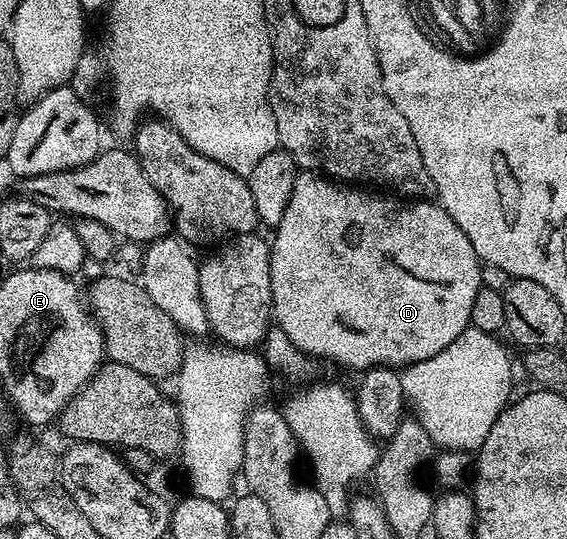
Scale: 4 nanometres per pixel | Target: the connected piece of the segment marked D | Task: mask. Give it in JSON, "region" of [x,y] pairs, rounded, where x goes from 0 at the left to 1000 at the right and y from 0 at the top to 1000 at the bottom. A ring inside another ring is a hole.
{"region":[[[533,314],[520,334],[506,393],[499,393],[499,408],[492,408],[483,434],[489,436],[483,442],[480,438],[476,462],[480,588],[485,592],[485,603],[506,620],[513,638],[554,666],[582,664],[601,679],[617,679],[619,685],[630,686],[628,690],[642,690],[661,679],[713,683],[746,668],[760,668],[760,660],[781,653],[781,646],[788,646],[788,638],[795,638],[802,623],[815,620],[831,603],[831,571],[838,564],[838,549],[850,534],[850,484],[841,477],[838,460],[817,430],[817,423],[810,423],[810,416],[802,416],[797,401],[769,373],[709,371],[679,356],[624,349],[607,336],[589,334],[557,315]]]}

